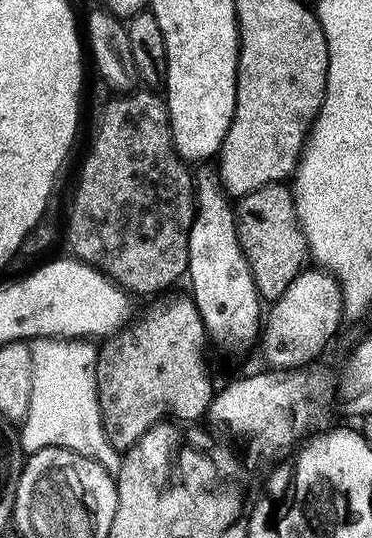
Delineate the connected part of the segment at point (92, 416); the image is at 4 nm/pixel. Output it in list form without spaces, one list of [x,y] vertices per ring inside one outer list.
[[[54,337],[33,340],[30,346],[34,369],[33,391],[29,413],[19,430],[20,446],[25,454],[31,455],[53,445],[102,463],[108,473],[119,473],[122,453],[110,443],[100,414],[96,390],[97,346],[88,339]]]

